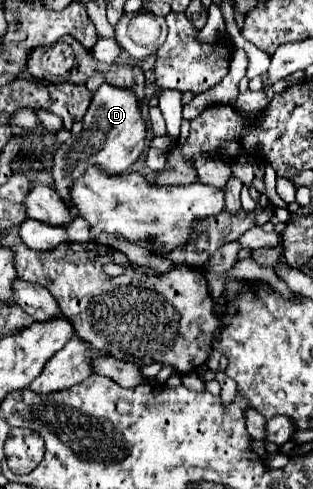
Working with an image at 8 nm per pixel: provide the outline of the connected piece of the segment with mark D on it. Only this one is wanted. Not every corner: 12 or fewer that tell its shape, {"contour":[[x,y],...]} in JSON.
{"contour":[[102,83],[54,155],[56,191],[86,167],[124,173],[146,149],[132,89]]}

